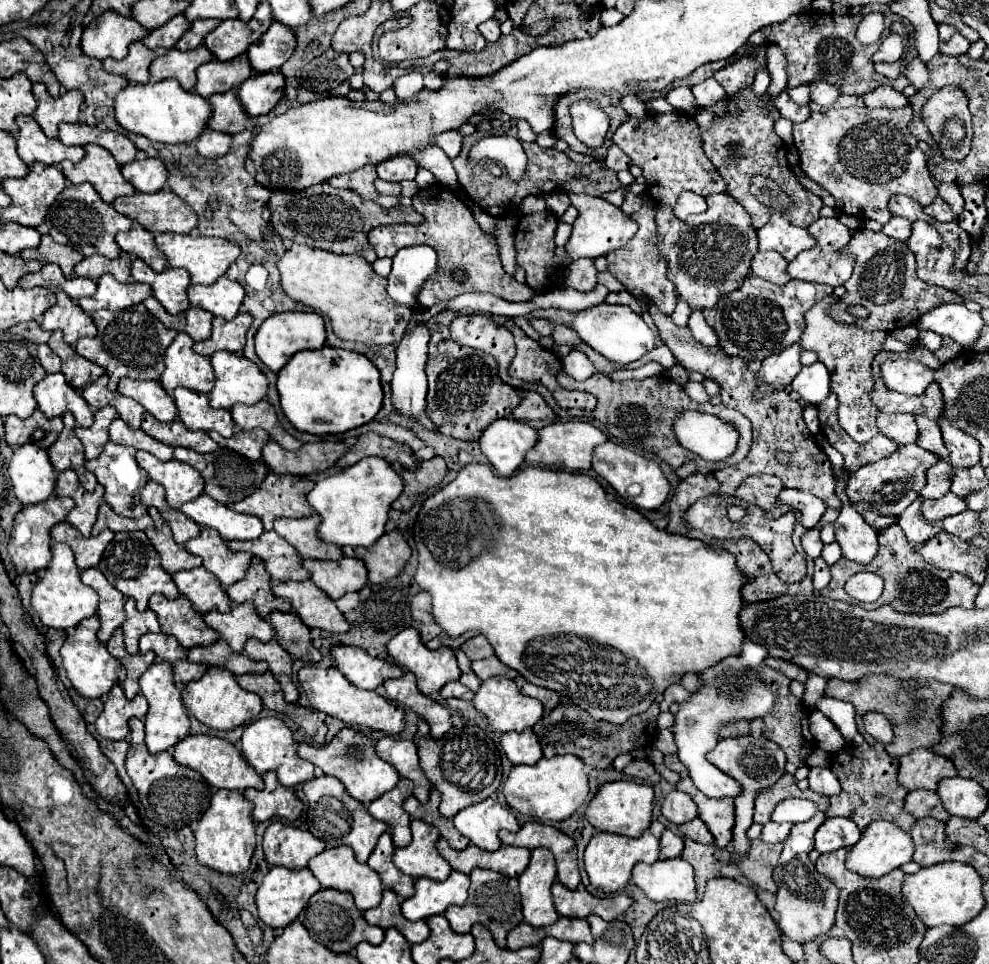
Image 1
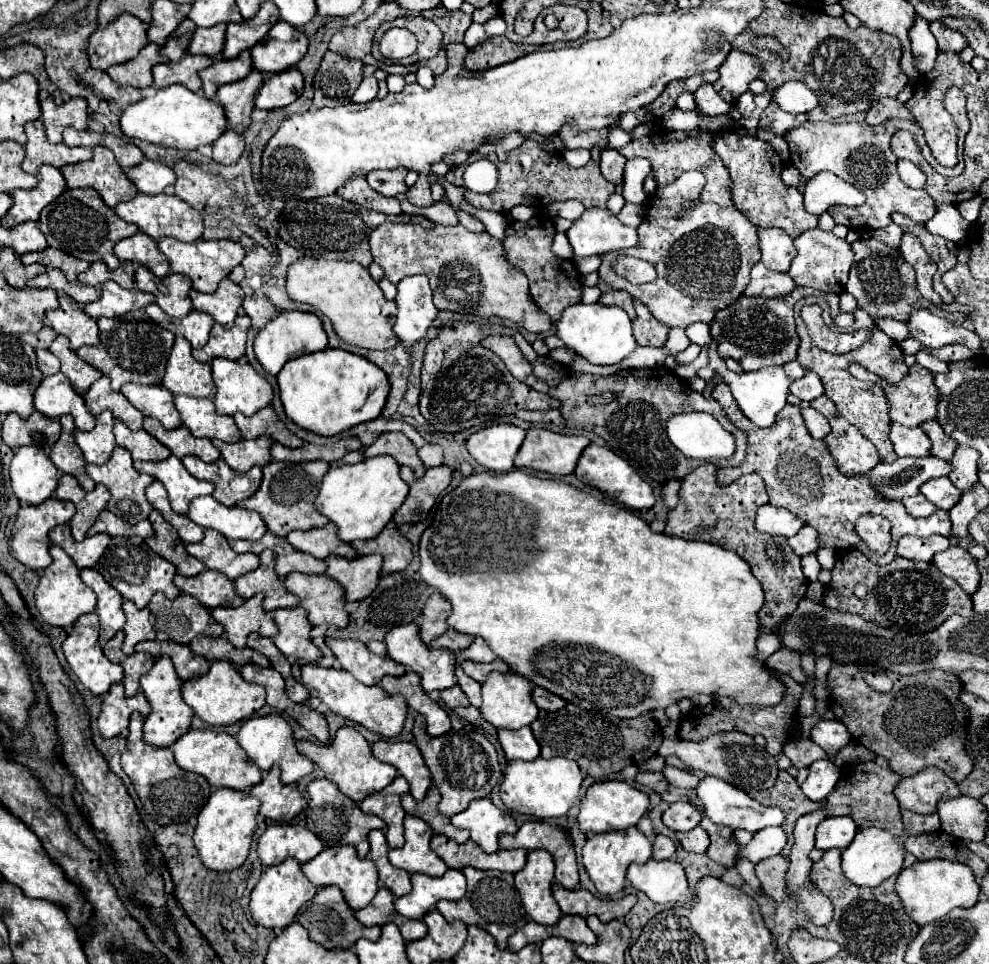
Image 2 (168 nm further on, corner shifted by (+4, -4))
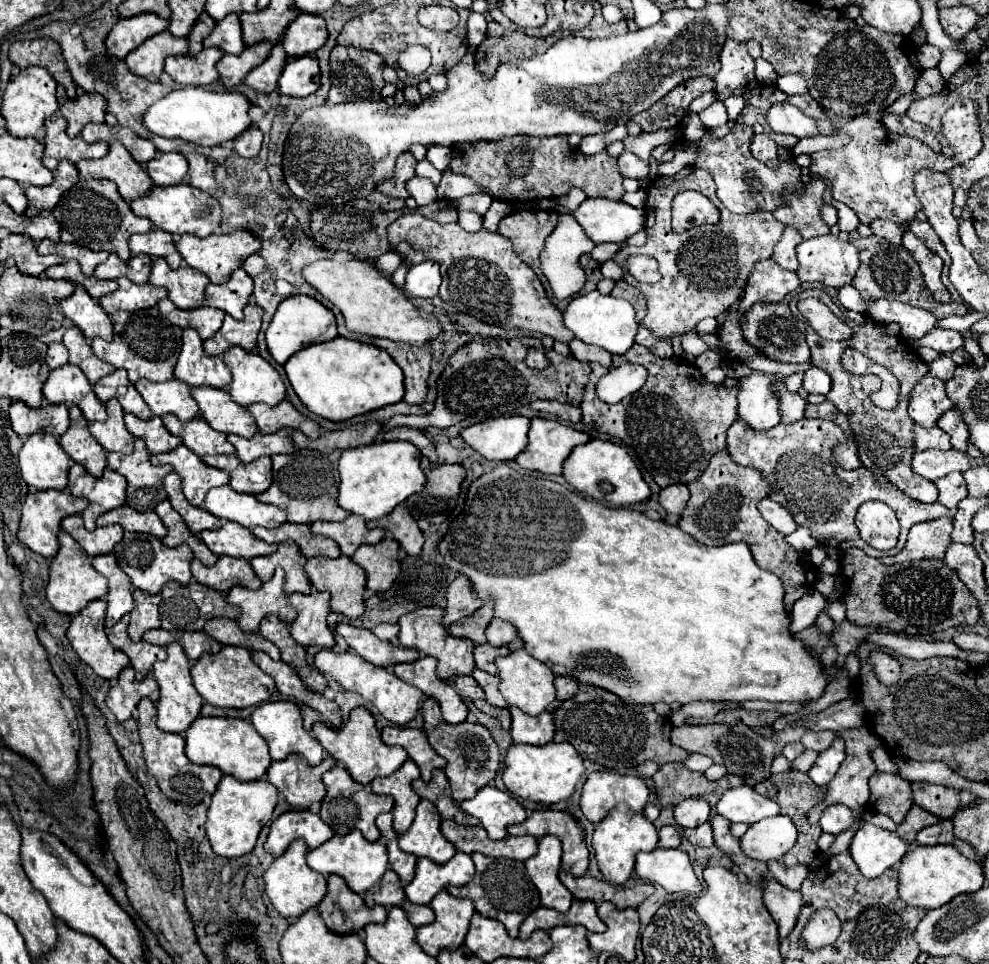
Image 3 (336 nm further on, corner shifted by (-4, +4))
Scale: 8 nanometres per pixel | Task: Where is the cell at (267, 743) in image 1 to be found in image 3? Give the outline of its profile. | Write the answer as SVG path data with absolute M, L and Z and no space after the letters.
M280 700L280 702L264 702L260 704L252 716L250 716L254 728L258 730L258 734L268 742L270 746L270 756L272 760L284 760L288 754L302 754L310 766L316 766L324 760L324 754L322 754L322 746L320 742L304 730L304 724L302 724L302 714L300 714L300 708L296 702L290 702L290 700Z

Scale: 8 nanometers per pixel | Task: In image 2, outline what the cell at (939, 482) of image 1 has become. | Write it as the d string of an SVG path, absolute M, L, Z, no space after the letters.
M936 478L936 480L928 480L926 484L922 484L920 492L936 506L940 506L942 510L950 510L958 500L960 500L960 490L946 478Z

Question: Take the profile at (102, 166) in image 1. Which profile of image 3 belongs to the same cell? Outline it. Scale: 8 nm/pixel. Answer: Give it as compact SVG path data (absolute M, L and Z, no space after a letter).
M114 142L110 152L100 160L80 160L76 164L80 176L84 180L102 180L108 178L118 184L118 192L126 202L132 202L154 188L152 178L146 170L130 156L130 152L120 144Z

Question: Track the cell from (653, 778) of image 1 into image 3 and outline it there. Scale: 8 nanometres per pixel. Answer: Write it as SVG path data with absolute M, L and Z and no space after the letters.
M670 762L660 766L660 770L652 776L654 790L658 796L658 806L676 806L686 798L708 796L716 790L716 782L708 780L700 772L688 770L684 764Z

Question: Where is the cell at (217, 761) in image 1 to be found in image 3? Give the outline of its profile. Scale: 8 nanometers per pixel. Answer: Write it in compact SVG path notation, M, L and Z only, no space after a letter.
M198 716L196 722L184 732L186 740L186 756L194 764L208 764L220 768L224 774L232 774L238 780L260 780L272 758L268 754L268 744L264 738L252 728L248 720L242 718L224 718L224 716Z

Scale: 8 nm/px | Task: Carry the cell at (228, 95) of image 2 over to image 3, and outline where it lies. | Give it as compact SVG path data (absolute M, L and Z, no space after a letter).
M276 44L270 52L270 56L264 60L264 64L260 64L256 70L252 70L244 84L248 84L250 88L258 90L258 92L272 92L278 86L278 78L280 72L286 64L288 56L284 56L284 48L280 48L280 44Z

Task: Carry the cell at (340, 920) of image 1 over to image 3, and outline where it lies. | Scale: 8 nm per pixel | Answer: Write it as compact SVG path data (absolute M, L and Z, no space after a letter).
M332 874L328 876L328 894L318 904L318 912L326 926L336 934L356 934L370 922L384 922L386 908L368 908L360 894L352 892L346 882Z

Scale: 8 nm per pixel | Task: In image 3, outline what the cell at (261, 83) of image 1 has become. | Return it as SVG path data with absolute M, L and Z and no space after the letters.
M300 56L300 60L288 60L280 76L280 94L310 96L320 88L320 68L316 56Z

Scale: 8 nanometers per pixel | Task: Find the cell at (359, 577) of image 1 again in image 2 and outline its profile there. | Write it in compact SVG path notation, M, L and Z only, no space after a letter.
M378 554L372 556L358 556L352 560L340 556L328 556L326 562L326 576L336 580L344 588L344 598L348 602L364 600L372 594L380 578L382 558Z

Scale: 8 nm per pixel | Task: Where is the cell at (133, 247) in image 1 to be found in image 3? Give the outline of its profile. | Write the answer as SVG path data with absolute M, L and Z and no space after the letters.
M150 230L148 234L134 234L130 238L130 252L132 254L148 254L152 258L160 256L168 262L170 268L180 268L182 256L174 246L174 236L164 230Z

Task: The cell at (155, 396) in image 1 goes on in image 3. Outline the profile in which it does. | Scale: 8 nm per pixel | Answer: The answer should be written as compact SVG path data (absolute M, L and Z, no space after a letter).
M138 380L136 390L140 396L146 400L154 416L164 416L164 414L176 414L182 422L188 422L198 416L198 404L190 394L190 386L184 384L182 380L168 380L168 382L148 382L148 380Z

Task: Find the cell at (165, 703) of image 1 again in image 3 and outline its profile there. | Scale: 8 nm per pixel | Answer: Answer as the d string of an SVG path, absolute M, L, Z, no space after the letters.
M172 642L172 644L168 644L166 652L168 652L168 658L162 660L162 662L156 662L154 668L152 668L152 676L160 684L160 692L162 692L160 702L158 702L158 726L164 732L180 734L200 716L200 708L202 708L204 700L192 684L190 660L184 656L184 648L180 648L180 644Z

